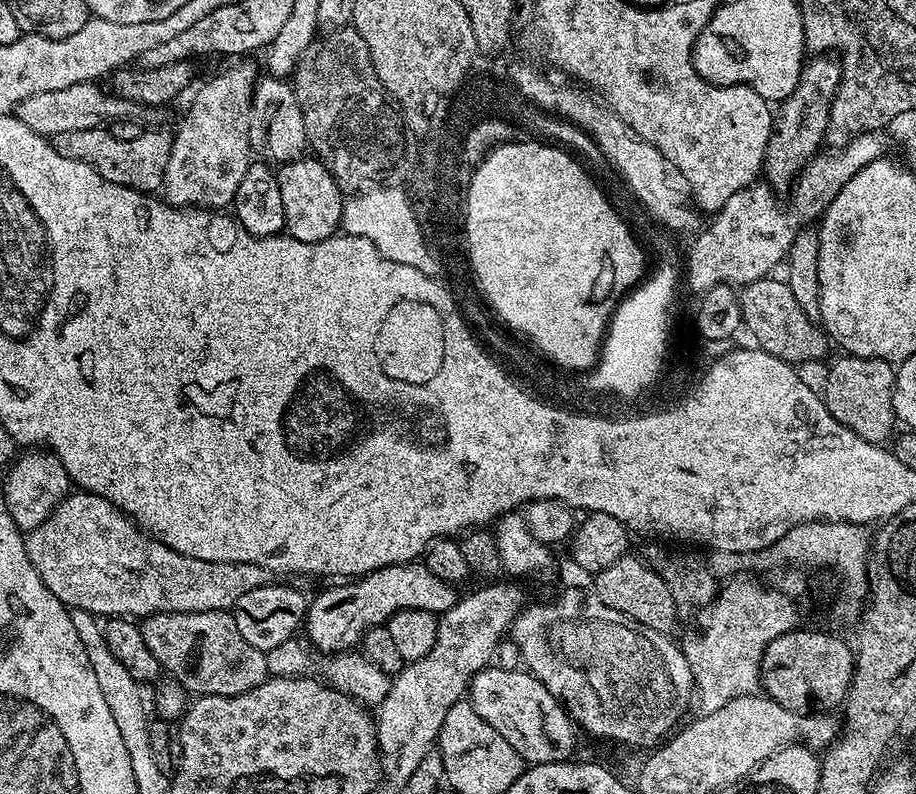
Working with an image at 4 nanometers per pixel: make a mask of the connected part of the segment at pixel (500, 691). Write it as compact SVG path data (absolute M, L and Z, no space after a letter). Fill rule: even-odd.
M492 664L484 668L469 684L468 701L475 713L483 721L489 722L490 726L497 730L510 746L513 746L525 763L560 764L569 761L573 757L571 755L574 752L576 728L559 697L550 694L546 686L543 686L531 672L522 668L512 670L497 666Z

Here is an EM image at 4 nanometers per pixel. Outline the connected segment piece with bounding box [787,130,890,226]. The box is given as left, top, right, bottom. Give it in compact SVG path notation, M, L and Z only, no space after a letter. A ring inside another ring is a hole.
M877 130L855 133L851 139L839 145L840 149L836 153L817 151L800 173L794 185L794 195L787 201L788 212L797 220L797 225L808 226L819 221L830 202L834 202L838 190L842 190L842 186L846 186L846 182L850 182L850 178L854 178L858 170L862 170L870 162L881 159L885 155L884 147L887 144L890 144L889 137L883 131Z

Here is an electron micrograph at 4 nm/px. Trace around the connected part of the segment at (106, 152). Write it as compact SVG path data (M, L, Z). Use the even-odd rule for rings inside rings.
M107 127L91 128L90 130L70 130L66 134L51 137L50 143L58 154L66 158L74 158L89 164L102 178L127 188L137 188L140 192L156 194L161 191L166 162L170 162L173 133L152 132L156 130L141 130L138 138L119 140Z

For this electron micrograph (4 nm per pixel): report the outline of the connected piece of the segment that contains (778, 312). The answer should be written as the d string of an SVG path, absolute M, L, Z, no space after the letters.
M765 278L753 284L743 285L739 289L740 318L743 327L753 336L755 347L762 352L774 354L774 358L782 358L787 364L801 366L807 360L820 360L828 352L830 337L817 321L811 320L798 306L794 294L790 294L790 286L783 279Z

